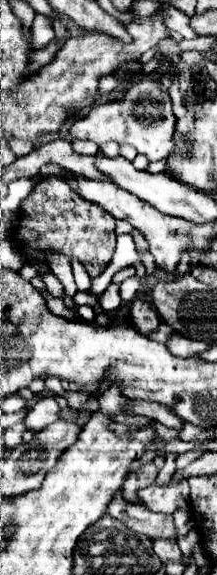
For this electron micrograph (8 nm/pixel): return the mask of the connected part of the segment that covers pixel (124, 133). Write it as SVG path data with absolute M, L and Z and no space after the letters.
M145 75L119 101L95 105L85 117L77 117L73 121L69 135L71 139L91 139L97 145L107 141L129 143L139 153L147 155L149 161L161 161L173 153L175 123L177 123L177 117L171 109L169 93L163 91L159 77Z

